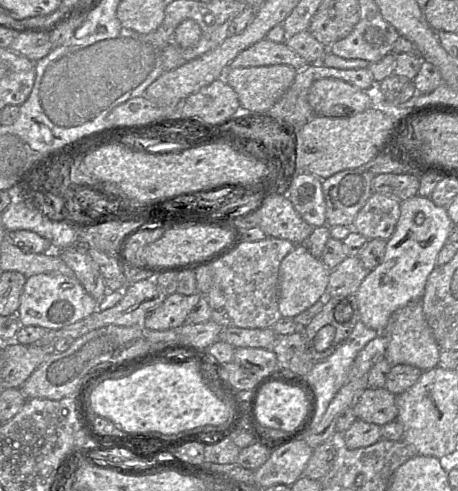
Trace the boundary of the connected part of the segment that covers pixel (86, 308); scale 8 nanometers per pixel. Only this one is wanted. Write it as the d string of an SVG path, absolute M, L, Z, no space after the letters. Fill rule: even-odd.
M36 274L27 278L17 310L23 327L36 326L46 330L58 330L72 325L98 308L98 301L87 293L80 282L61 274Z

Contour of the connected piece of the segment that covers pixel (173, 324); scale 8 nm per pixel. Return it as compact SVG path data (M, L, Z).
M177 292L168 295L157 307L150 310L142 327L150 330L168 330L179 328L187 322L187 316L197 305L202 294L182 295Z

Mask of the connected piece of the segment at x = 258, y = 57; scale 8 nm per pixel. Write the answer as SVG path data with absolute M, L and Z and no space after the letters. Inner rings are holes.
M263 39L242 51L229 65L229 68L288 65L299 71L309 65L286 42L275 43Z

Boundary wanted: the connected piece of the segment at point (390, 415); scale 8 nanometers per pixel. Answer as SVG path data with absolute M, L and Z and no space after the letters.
M366 388L351 407L358 420L382 427L397 419L396 399L386 388Z

